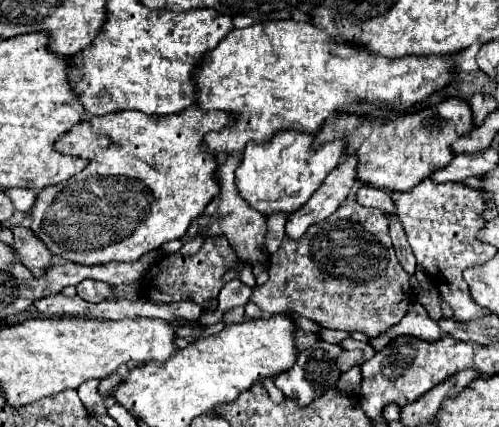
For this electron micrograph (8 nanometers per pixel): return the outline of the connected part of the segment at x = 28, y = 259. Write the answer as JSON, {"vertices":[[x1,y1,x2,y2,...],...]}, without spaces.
{"vertices":[[17,225,13,227,13,235,15,235,13,249,17,251,21,263,25,263,33,271,33,275,41,275,41,271,45,271,45,267,53,263,51,261,53,255,45,247,45,243,37,239,37,235,29,227]]}

